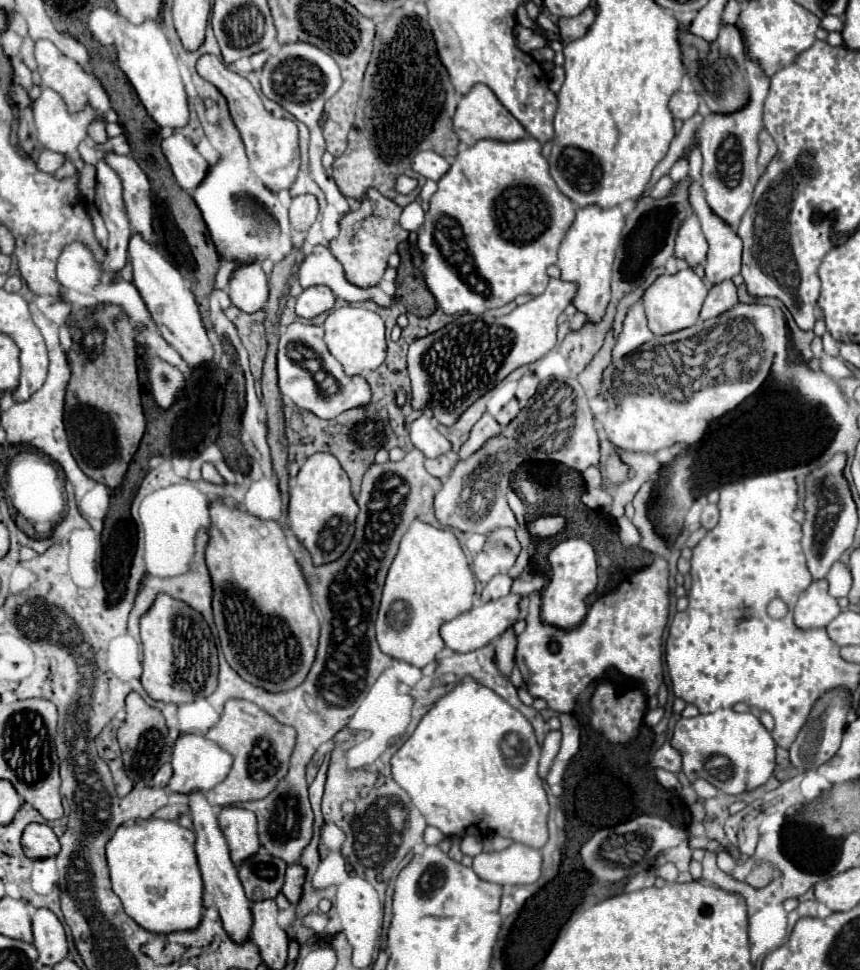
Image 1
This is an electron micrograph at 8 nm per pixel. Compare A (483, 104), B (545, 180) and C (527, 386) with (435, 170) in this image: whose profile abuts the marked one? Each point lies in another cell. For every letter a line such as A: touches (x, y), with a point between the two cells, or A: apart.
A: apart
B: touches (445, 172)
C: apart

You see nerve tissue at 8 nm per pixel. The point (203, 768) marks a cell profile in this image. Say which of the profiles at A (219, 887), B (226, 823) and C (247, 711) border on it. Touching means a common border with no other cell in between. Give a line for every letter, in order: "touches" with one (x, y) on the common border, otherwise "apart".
A: touches (195, 790)
B: apart
C: touches (224, 750)

